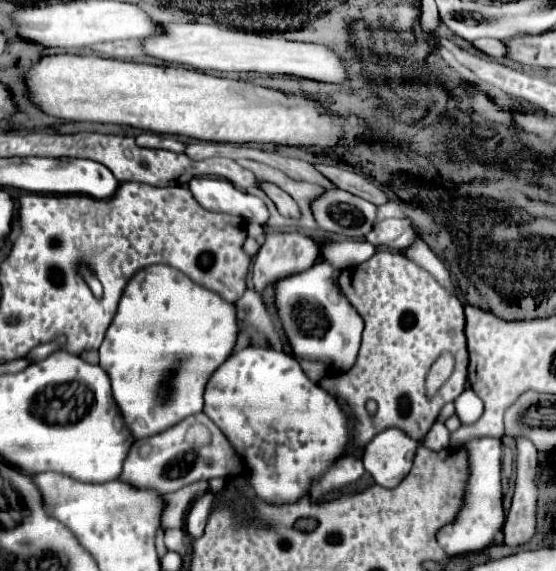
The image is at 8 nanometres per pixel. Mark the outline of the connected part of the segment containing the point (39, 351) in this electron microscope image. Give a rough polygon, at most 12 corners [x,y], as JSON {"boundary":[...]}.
{"boundary":[[64,340],[42,344],[28,354],[30,362],[44,360],[50,352],[58,350]]}

